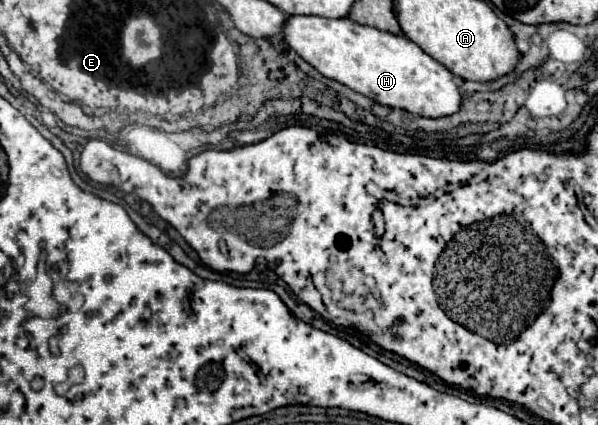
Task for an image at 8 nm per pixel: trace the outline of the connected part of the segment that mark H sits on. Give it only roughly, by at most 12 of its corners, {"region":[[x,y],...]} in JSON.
{"region":[[290,16],[322,76],[426,118],[460,110],[454,74],[406,36]]}

